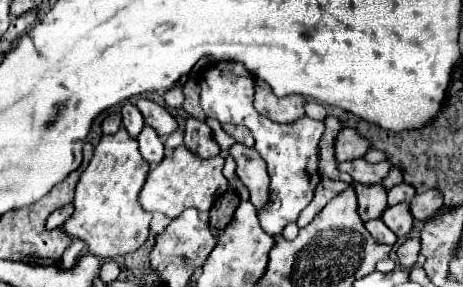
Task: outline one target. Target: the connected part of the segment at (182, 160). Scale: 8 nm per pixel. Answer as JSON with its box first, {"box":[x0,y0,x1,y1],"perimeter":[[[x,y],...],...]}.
{"box":[140,145,228,219],"perimeter":[[[180,145],[148,173],[148,179],[140,191],[140,205],[144,211],[160,211],[170,219],[178,217],[188,207],[210,211],[216,197],[228,191],[228,181],[222,175],[222,167],[224,159],[220,155],[214,159],[200,159],[194,153],[188,153],[184,145]]]}

